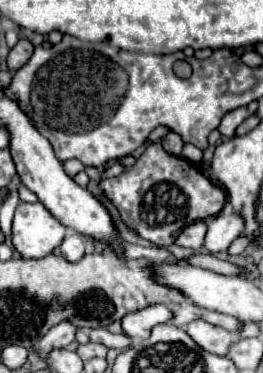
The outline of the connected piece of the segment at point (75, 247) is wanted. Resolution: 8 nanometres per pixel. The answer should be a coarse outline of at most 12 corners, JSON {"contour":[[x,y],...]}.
{"contour":[[69,233],[61,243],[67,261],[79,261],[85,255],[83,237]]}

